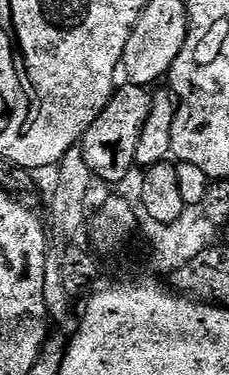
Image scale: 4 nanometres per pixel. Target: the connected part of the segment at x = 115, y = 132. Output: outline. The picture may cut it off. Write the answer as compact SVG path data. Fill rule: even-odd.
M129 83L126 86L126 89L116 90L115 100L107 103L105 112L97 116L83 138L86 162L98 182L119 182L137 165L136 152L139 150L144 125L151 115L153 93L143 85ZM118 103L125 106L120 109Z

